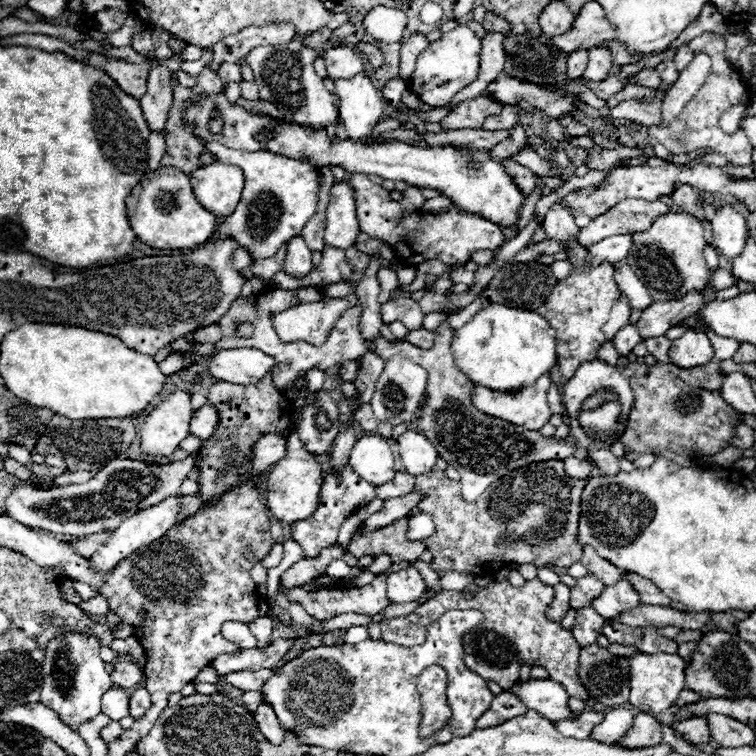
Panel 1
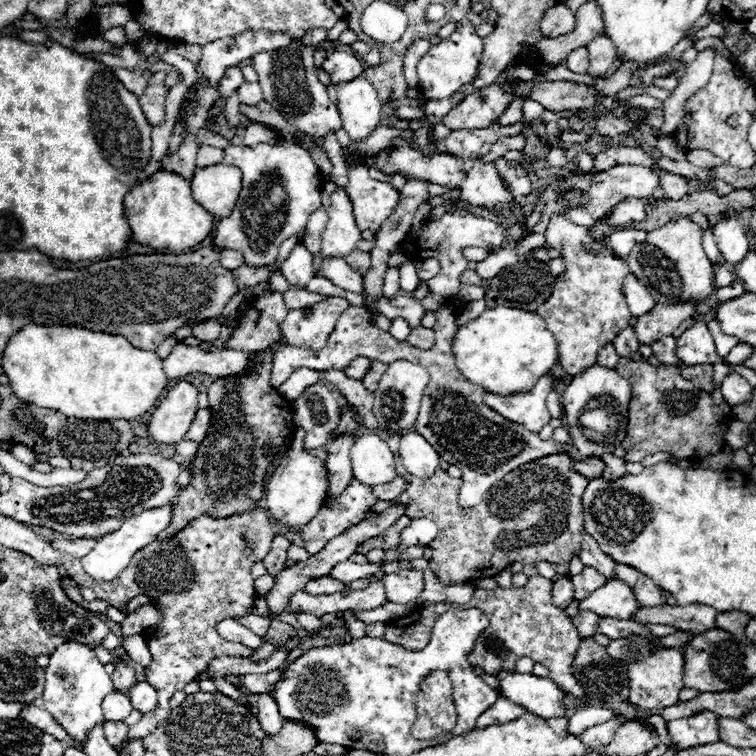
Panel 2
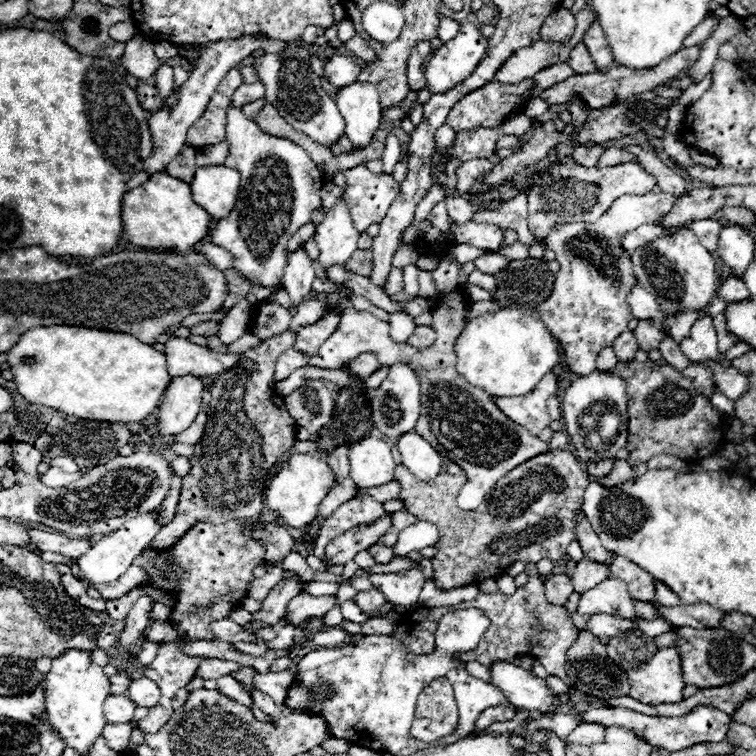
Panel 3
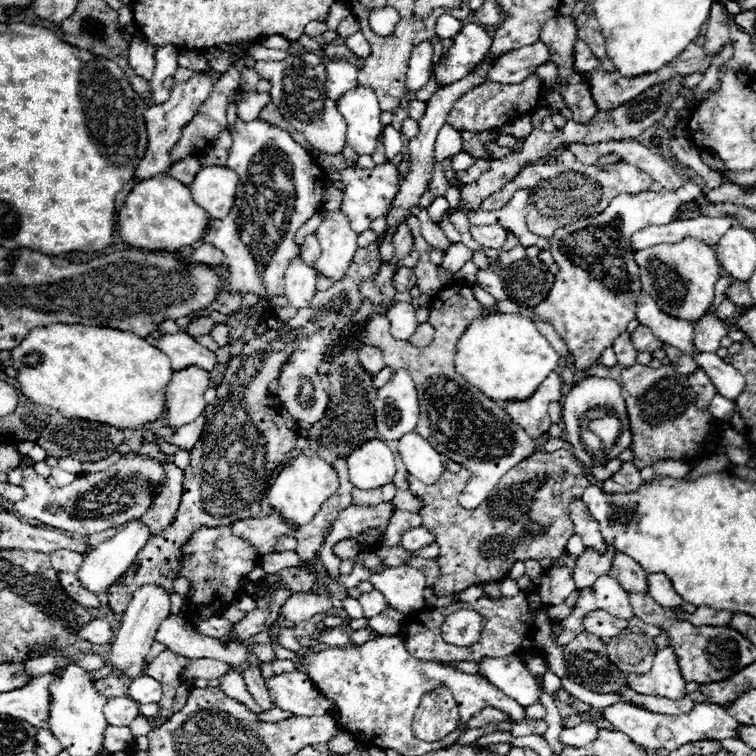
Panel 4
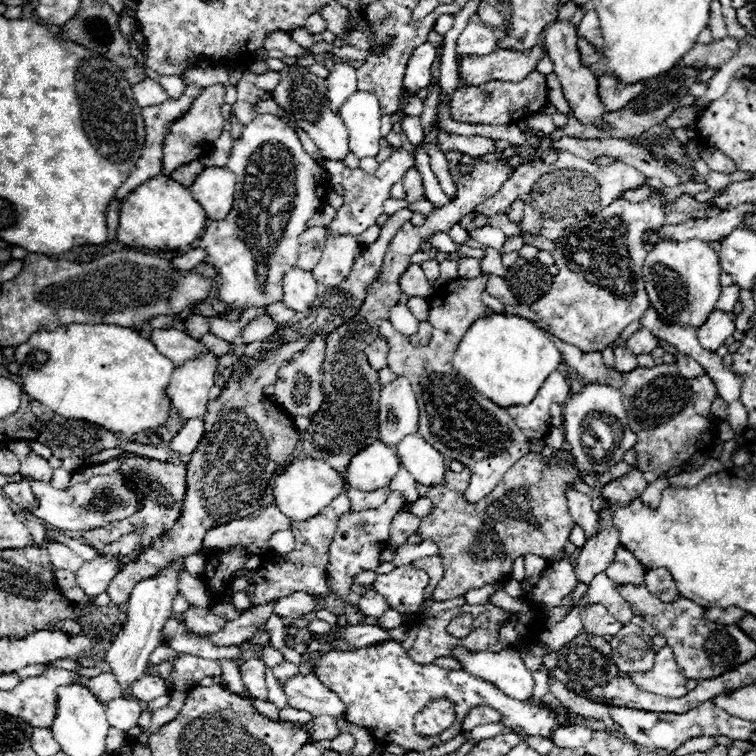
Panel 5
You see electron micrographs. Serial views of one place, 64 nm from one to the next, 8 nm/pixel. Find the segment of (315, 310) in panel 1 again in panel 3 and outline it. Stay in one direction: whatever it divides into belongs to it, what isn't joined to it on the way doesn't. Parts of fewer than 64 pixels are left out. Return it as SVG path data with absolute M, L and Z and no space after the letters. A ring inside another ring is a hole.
M340 308L326 314L322 318L322 322L308 326L308 328L302 328L298 334L298 340L296 340L296 350L306 354L306 356L314 356L316 350L320 348L320 344L336 330L338 318L340 318Z

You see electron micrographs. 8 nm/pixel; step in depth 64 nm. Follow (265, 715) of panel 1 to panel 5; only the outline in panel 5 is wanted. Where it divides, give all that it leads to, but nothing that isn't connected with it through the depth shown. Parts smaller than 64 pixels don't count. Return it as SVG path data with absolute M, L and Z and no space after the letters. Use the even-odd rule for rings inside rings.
M250 658L250 660L244 660L240 664L242 682L244 682L246 690L258 700L266 700L268 698L266 672L264 670L266 670L266 664L260 658Z

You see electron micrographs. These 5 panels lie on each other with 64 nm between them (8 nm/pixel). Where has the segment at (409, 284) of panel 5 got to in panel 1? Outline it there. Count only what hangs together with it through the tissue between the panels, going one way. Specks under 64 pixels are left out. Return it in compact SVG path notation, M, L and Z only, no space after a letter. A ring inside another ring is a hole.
M382 268L378 272L378 280L380 280L380 288L382 288L382 300L380 304L387 302L394 290L398 290L398 274L392 268Z

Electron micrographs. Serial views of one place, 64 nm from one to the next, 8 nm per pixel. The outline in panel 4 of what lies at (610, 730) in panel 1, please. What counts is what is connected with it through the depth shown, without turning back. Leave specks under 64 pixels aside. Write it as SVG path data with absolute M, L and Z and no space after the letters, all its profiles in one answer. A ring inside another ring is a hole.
M582 722L582 724L574 726L574 728L564 728L560 732L560 742L564 746L576 746L576 748L580 748L580 746L586 746L586 744L594 742L596 736L598 736L596 726Z

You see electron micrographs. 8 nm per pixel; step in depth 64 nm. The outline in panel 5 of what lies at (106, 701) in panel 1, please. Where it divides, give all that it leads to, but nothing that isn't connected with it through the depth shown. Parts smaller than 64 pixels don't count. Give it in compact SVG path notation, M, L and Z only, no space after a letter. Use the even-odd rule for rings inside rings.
M116 698L106 704L106 718L112 728L130 730L138 724L140 718L140 704L134 698Z

